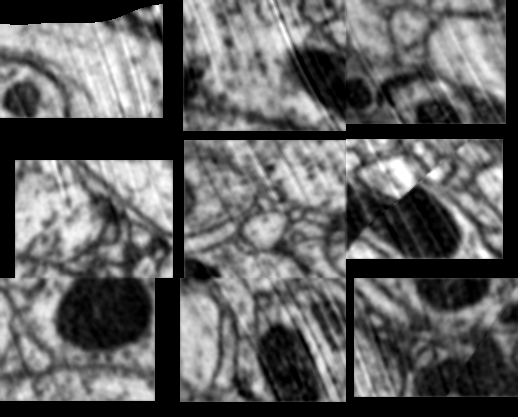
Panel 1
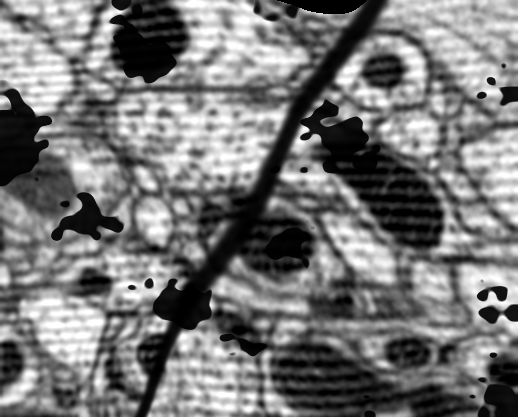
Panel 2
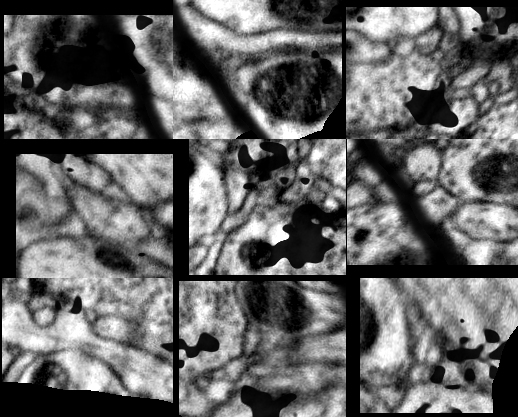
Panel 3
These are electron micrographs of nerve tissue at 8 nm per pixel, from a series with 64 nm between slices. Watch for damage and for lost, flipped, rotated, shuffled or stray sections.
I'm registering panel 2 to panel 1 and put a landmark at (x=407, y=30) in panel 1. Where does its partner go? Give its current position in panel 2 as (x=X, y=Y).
(x=441, y=288)

